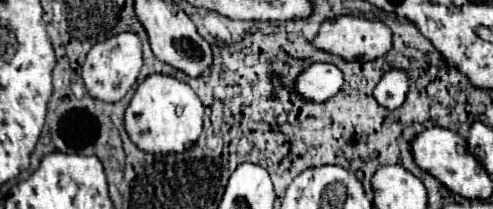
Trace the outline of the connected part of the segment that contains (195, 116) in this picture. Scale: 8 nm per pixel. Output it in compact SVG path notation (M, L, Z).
M151 74L135 90L125 110L125 130L129 138L151 154L181 154L189 150L201 136L203 104L199 96L177 78Z

